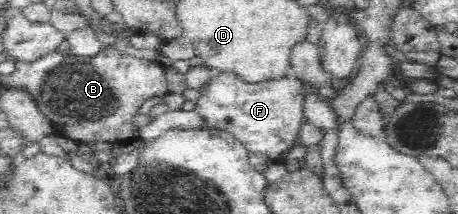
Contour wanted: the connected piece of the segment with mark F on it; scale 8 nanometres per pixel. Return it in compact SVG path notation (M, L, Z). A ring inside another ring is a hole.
M220 73L212 76L200 92L195 111L202 116L207 126L232 133L246 147L250 165L262 173L282 161L284 152L295 144L305 120L308 93L304 89L304 82L296 76L248 83L237 74Z

